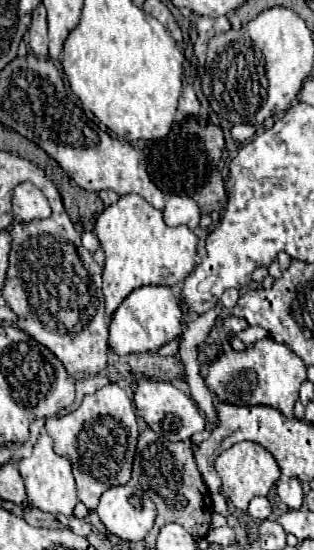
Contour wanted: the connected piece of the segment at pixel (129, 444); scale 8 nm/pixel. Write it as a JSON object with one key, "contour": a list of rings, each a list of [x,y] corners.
{"contour":[[[115,383],[105,385],[103,389],[99,389],[93,395],[85,395],[83,403],[79,405],[79,409],[63,415],[63,417],[51,417],[45,423],[47,433],[53,439],[55,445],[55,453],[67,455],[67,459],[73,463],[73,475],[77,481],[77,493],[79,499],[85,507],[89,509],[97,509],[97,501],[101,497],[101,493],[111,487],[113,483],[127,483],[131,479],[131,463],[133,463],[133,455],[135,455],[135,447],[137,447],[137,437],[139,437],[139,429],[137,429],[137,415],[135,415],[135,407],[133,401],[129,399],[129,395]]]}

